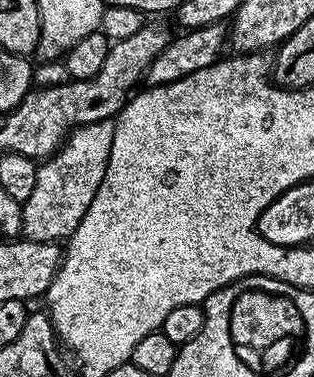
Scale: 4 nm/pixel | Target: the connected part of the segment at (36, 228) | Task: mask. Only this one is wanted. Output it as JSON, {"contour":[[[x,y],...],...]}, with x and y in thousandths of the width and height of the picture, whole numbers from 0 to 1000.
{"contour":[[[325,316],[312,326],[245,332],[207,363],[201,385],[121,446],[121,485],[96,528],[70,536],[70,618],[92,639],[201,642],[226,631],[229,615],[261,592],[261,570],[299,538],[325,469],[338,464],[338,432],[363,379],[360,316]]]}

